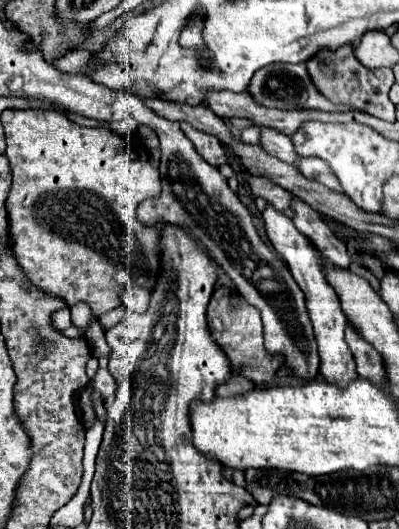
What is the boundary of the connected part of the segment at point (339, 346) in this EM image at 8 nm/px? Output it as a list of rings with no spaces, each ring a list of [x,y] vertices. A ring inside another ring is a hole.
[[[272,205],[266,207],[266,211],[262,213],[262,219],[264,219],[264,229],[266,229],[266,235],[268,235],[270,243],[288,263],[294,281],[298,283],[298,287],[302,289],[302,293],[306,297],[306,309],[308,309],[308,315],[310,315],[310,321],[312,321],[312,327],[314,327],[316,343],[318,343],[320,375],[340,389],[348,387],[348,383],[358,377],[356,375],[356,363],[354,363],[354,359],[350,355],[350,349],[346,347],[346,341],[344,341],[344,329],[346,329],[348,323],[346,323],[346,317],[340,309],[336,291],[324,279],[324,273],[322,273],[316,251],[310,247],[308,239],[294,227],[292,219],[282,215],[280,211],[276,211]]]

